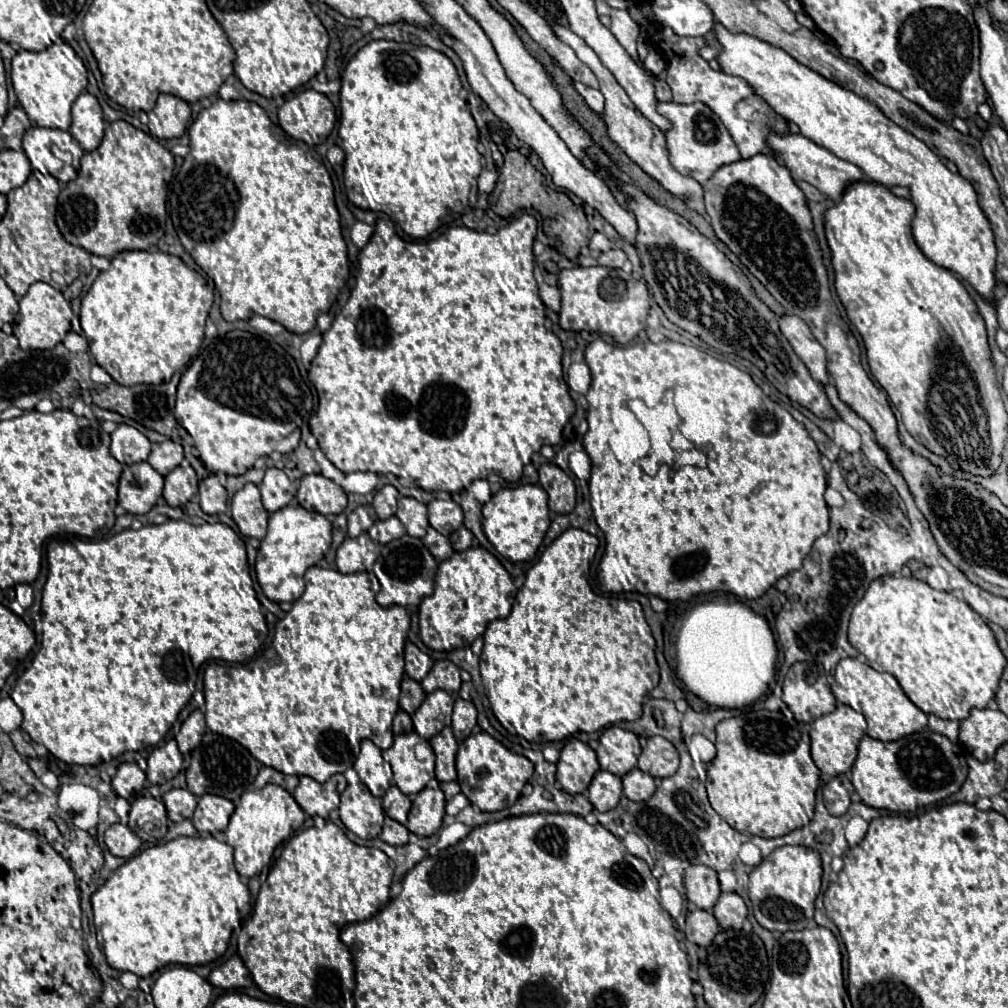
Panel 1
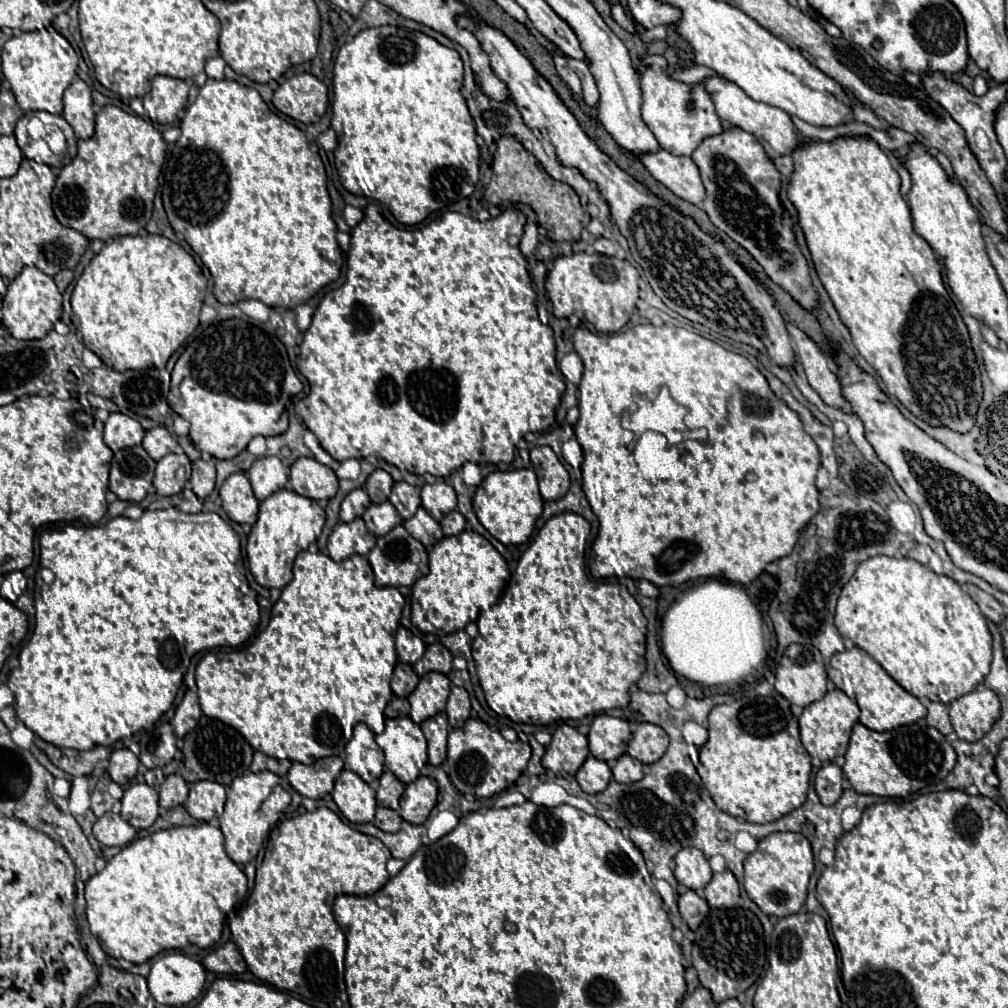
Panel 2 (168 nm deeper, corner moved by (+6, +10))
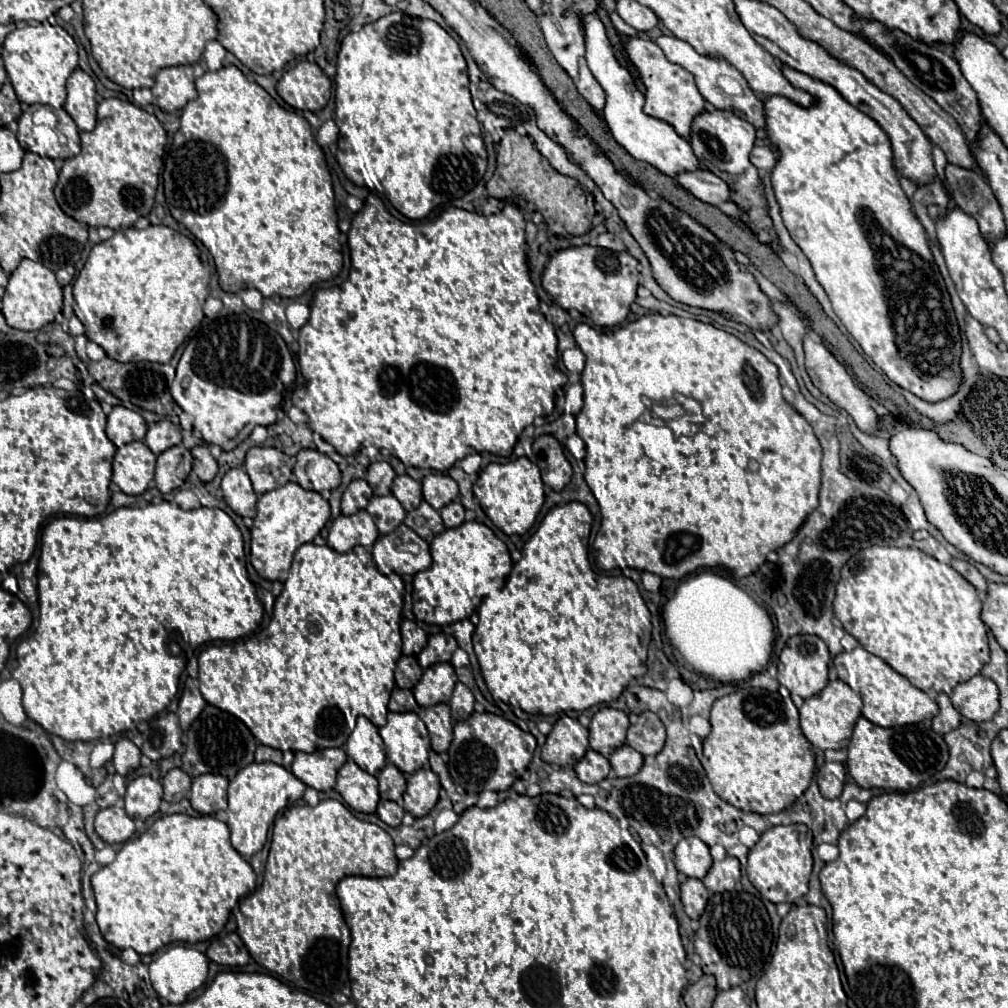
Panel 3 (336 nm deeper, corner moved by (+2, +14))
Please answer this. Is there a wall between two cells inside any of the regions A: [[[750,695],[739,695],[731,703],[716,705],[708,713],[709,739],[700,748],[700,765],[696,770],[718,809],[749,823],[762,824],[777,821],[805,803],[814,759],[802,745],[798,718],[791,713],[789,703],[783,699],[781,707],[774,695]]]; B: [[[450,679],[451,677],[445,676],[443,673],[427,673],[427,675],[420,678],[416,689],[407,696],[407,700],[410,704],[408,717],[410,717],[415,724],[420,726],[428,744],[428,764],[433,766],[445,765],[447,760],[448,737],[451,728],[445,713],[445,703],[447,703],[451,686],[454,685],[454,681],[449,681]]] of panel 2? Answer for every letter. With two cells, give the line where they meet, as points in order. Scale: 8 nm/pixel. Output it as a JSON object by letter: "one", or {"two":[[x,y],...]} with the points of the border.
{"A":"one","B":{"two":[[444,712],[441,711],[435,716],[431,716],[420,726]]}}

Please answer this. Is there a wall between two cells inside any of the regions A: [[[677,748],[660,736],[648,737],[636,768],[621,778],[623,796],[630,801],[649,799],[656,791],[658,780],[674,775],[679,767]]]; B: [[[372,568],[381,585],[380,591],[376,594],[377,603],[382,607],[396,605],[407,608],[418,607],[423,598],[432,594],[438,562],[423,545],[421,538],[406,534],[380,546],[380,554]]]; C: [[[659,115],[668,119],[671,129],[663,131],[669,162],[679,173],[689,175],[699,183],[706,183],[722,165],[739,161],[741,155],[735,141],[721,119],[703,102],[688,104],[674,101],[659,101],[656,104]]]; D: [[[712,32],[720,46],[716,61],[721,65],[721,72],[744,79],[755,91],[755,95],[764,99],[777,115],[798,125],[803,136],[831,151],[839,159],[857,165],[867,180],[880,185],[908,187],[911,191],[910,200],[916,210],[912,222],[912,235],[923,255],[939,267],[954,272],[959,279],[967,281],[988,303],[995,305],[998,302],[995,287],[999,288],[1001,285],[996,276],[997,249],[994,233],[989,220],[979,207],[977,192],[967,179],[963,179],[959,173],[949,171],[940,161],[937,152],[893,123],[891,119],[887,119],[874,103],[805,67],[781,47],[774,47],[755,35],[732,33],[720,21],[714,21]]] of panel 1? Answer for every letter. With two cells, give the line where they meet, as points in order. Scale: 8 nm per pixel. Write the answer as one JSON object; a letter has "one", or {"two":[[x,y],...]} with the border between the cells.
{"A":{"two":[[636,768],[638,767],[650,774],[657,781]]},"B":"one","C":"one","D":"one"}

